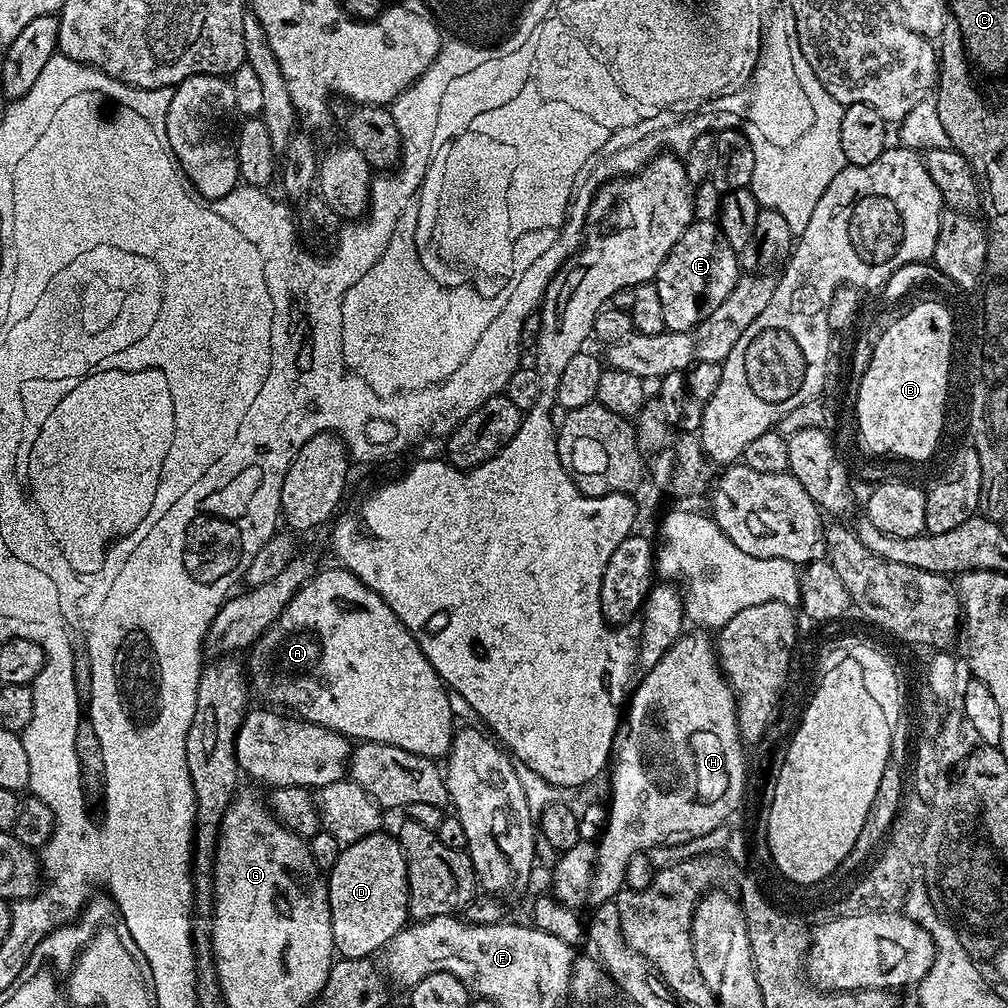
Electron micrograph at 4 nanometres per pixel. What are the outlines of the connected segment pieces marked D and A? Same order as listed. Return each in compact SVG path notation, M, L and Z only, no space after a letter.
M381 830L362 838L358 842L341 847L338 862L327 873L330 920L334 930L334 946L345 960L363 960L375 957L375 952L387 949L390 941L409 923L408 871L404 851L400 849L395 835L387 836Z
M343 566L335 567L328 568L325 572L324 569L317 571L316 575L307 584L301 586L298 594L294 594L294 598L284 607L276 623L271 624L263 636L255 641L254 649L256 648L257 654L260 655L261 662L268 667L270 675L276 676L277 684L273 686L272 692L276 695L277 702L285 704L288 708L293 708L291 711L302 720L309 720L311 723L317 723L318 726L328 727L332 731L340 732L352 742L366 740L382 742L390 746L402 746L402 750L410 750L410 754L431 756L433 758L447 757L448 748L452 744L454 735L454 717L450 710L449 689L434 670L434 666L426 658L426 654L422 654L418 642L410 634L408 627L400 621L398 614L394 614L394 610L390 610L390 606L386 606L384 599L374 590L366 587L347 568Z

